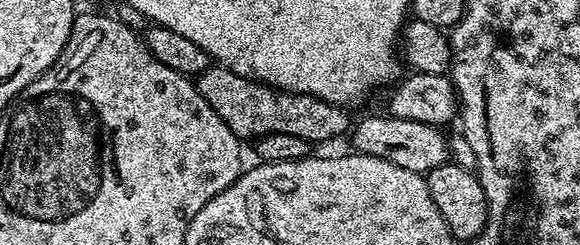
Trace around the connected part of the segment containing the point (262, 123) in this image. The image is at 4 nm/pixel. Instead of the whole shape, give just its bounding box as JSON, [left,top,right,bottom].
[194,66,350,142]

